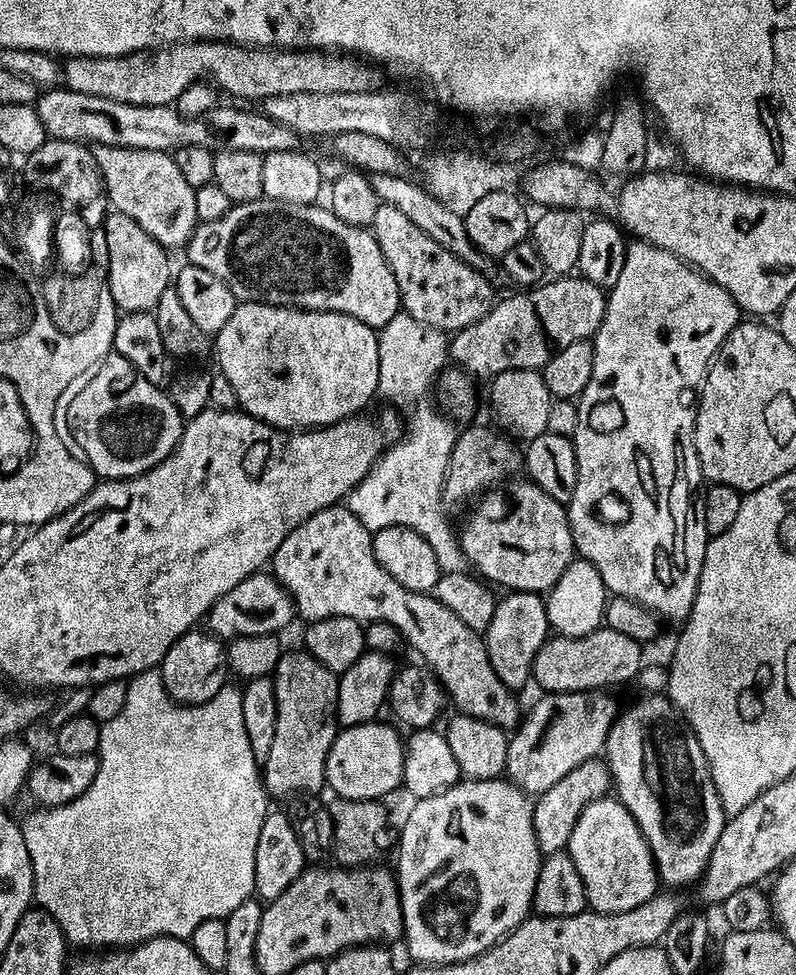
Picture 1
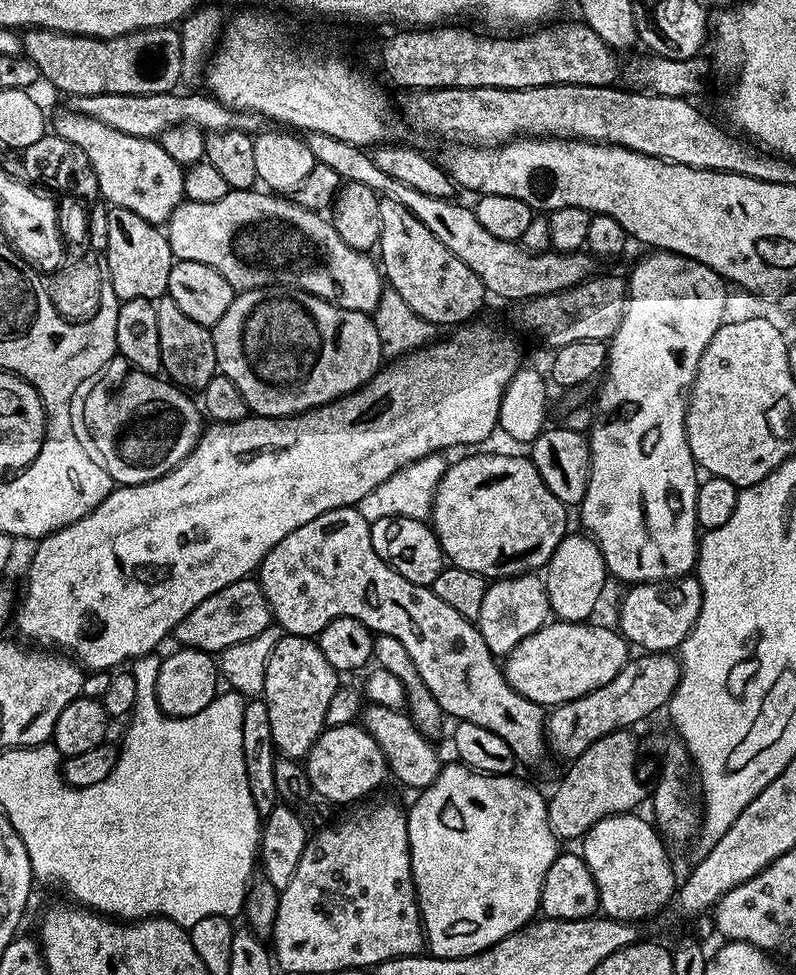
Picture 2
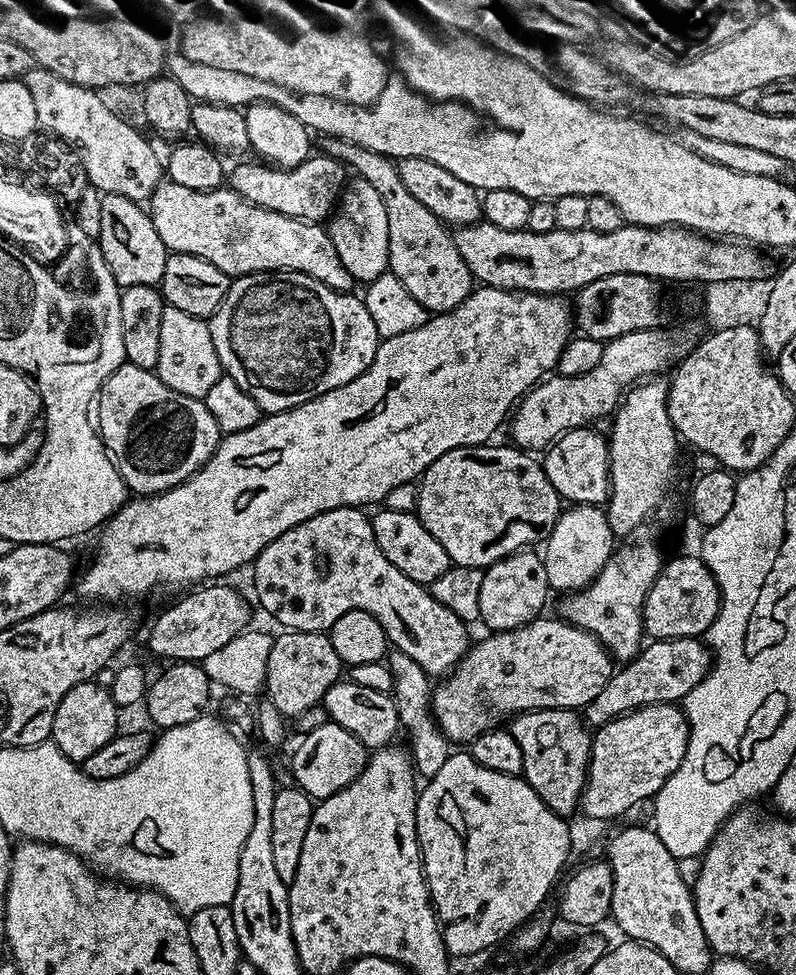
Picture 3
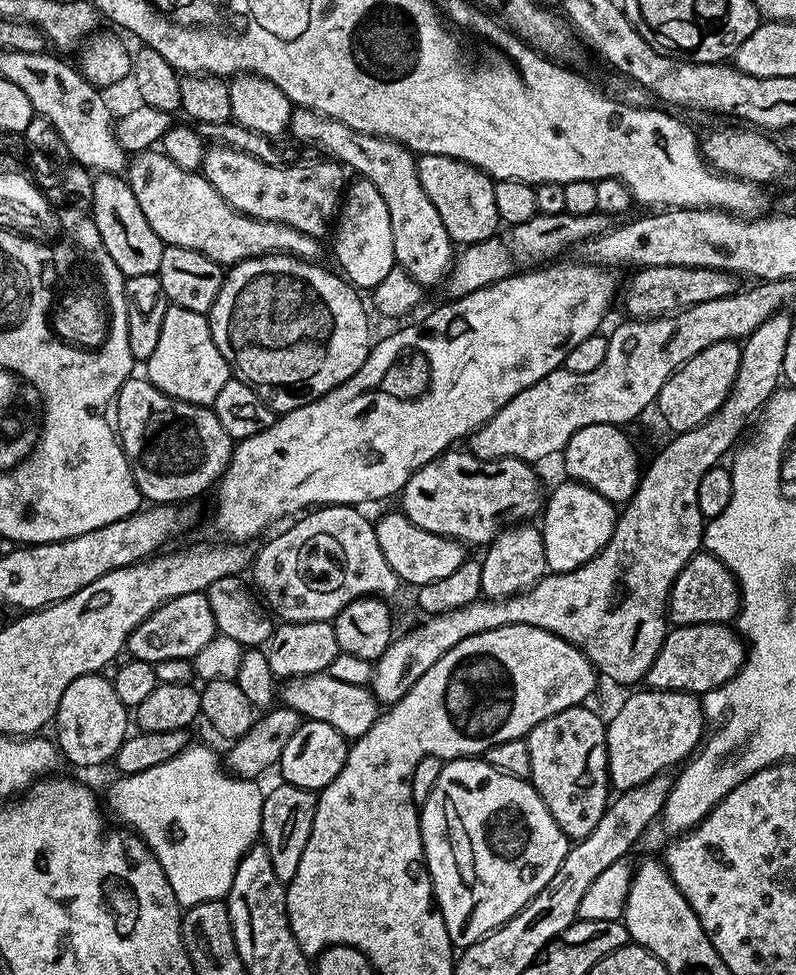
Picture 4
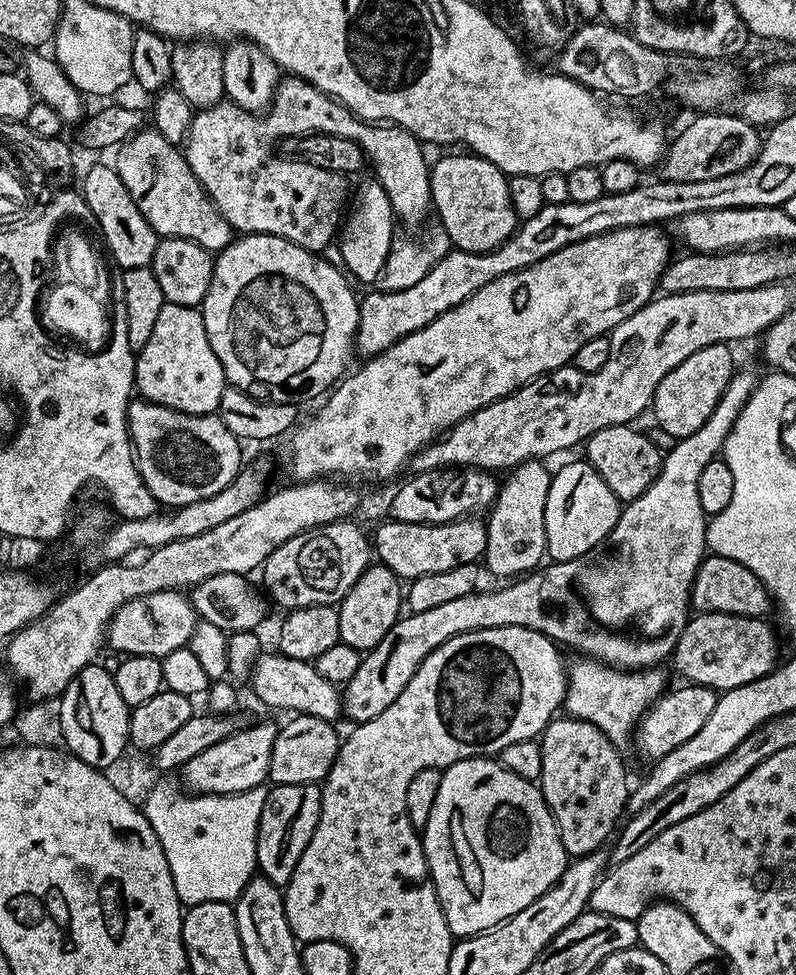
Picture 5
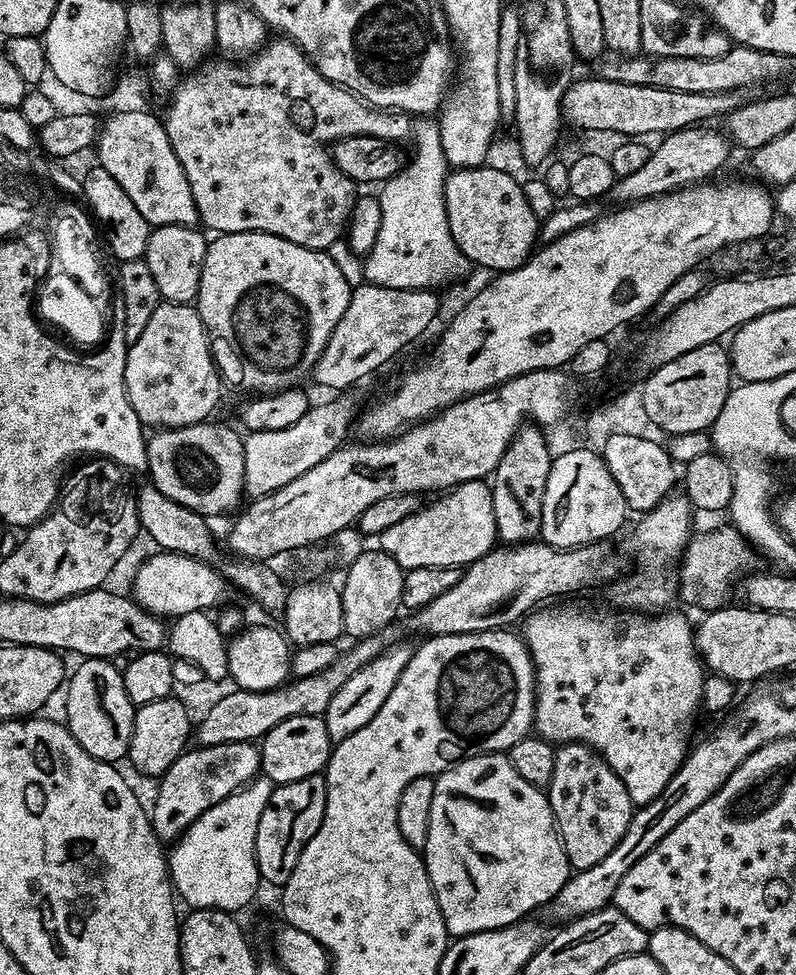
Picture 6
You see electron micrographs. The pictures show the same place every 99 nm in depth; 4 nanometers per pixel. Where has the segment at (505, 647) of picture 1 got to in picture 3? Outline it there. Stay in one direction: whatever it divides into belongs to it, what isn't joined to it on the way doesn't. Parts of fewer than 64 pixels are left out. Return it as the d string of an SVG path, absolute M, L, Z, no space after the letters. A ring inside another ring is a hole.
M521 550L484 569L482 594L478 594L480 620L492 632L509 632L537 619L550 597L544 557L536 550Z

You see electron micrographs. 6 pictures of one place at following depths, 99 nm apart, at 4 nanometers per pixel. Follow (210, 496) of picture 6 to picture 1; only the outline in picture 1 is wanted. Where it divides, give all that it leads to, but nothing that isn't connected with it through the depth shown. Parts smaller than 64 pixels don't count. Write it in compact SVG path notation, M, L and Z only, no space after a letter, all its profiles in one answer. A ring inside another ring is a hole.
M111 351L91 372L81 372L72 377L66 389L68 400L68 428L76 439L75 447L81 448L83 459L87 461L97 477L104 480L127 480L129 476L141 476L146 470L158 466L178 446L180 435L184 433L186 420L178 406L163 387L146 382L126 358Z

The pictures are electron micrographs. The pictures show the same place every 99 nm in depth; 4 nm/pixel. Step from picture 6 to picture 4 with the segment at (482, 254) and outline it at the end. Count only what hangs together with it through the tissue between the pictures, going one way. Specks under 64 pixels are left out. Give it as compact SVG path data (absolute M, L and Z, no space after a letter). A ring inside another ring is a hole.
M442 154L420 156L416 169L418 182L422 182L426 198L438 209L442 226L446 226L446 237L453 245L486 242L501 227L498 205L494 203L494 181L482 169Z

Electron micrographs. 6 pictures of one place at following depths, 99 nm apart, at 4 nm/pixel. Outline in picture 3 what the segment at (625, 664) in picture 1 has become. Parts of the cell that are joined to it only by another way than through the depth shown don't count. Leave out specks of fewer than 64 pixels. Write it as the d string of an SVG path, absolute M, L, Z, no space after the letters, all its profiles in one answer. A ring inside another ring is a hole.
M563 618L544 619L534 619L509 632L492 632L477 644L475 641L468 653L456 663L456 667L433 687L432 717L449 741L477 740L483 732L493 731L499 725L496 724L499 720L507 721L522 712L537 712L543 708L583 710L591 700L598 698L602 686L606 686L614 671L614 661L609 656L608 649L586 630L575 628ZM464 704L468 704L468 712L464 709ZM467 716L468 725L460 728L460 723Z

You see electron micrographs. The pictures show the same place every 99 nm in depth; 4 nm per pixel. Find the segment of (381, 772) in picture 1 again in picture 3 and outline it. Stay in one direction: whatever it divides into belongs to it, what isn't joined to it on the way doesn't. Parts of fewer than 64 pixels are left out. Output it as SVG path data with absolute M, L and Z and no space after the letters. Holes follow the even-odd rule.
M327 723L318 726L316 730L311 730L299 737L300 745L292 752L292 776L295 787L301 788L313 801L319 802L326 799L330 794L338 794L368 764L370 755L369 749L365 748L362 741L354 738L350 730L334 723Z

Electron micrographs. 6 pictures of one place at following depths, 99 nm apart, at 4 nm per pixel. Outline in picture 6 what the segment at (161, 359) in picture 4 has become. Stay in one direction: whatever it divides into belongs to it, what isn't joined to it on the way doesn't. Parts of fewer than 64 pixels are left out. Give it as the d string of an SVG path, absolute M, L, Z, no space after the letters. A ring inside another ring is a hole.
M162 302L150 317L146 330L142 330L138 342L128 345L126 370L124 371L124 389L128 395L134 414L138 414L141 424L152 430L161 428L181 428L207 421L220 400L222 381L216 370L216 361L212 359L212 349L208 331L199 311L192 304L170 304Z

